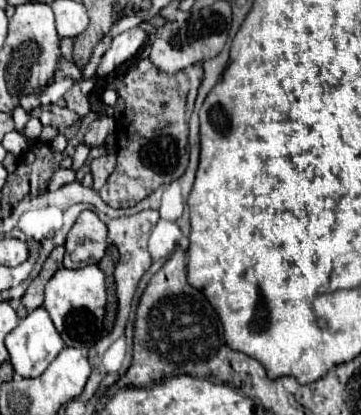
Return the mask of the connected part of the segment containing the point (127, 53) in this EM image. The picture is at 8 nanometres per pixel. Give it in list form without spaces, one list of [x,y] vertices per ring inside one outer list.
[[[131,27],[127,31],[123,31],[121,35],[117,35],[111,43],[111,49],[103,55],[97,77],[105,77],[107,73],[111,73],[117,65],[121,65],[123,61],[131,59],[139,47],[147,41],[147,33],[141,27]]]

